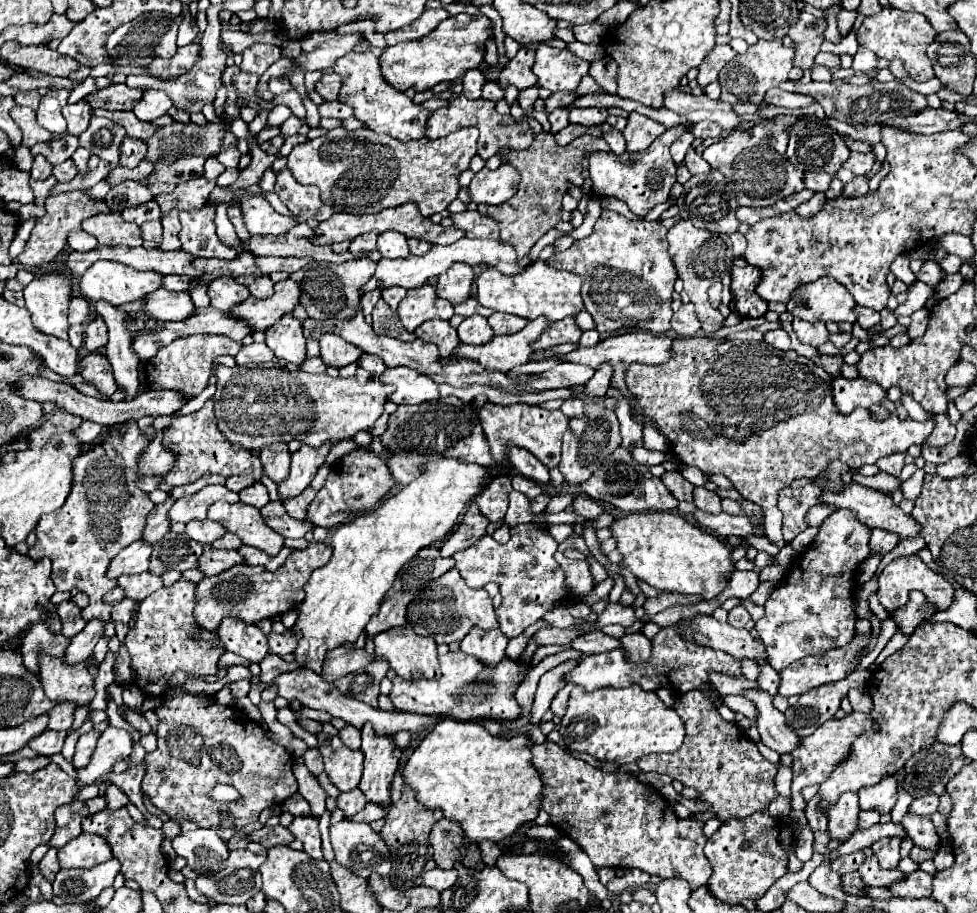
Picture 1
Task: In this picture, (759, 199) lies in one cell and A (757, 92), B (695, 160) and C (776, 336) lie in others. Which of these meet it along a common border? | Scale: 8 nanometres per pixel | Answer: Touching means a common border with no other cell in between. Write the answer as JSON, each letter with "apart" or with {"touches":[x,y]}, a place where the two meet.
{"A":"apart","B":{"touches":[706,161]},"C":"apart"}

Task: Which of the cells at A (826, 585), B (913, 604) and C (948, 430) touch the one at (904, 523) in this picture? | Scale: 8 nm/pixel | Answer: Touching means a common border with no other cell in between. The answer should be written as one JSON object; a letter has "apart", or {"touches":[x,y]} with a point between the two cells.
{"A":{"touches":[856,516]},"B":"apart","C":"apart"}

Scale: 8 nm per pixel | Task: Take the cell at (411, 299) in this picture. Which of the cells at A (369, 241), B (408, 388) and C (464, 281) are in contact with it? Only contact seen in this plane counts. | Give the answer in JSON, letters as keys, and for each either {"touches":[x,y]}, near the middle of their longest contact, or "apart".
{"A":"apart","B":"apart","C":{"touches":[441,297]}}

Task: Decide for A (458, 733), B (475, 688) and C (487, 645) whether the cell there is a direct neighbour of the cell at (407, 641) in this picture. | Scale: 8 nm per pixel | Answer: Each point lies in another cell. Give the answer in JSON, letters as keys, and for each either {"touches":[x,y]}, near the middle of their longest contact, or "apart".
{"A":"apart","B":{"touches":[440,672]},"C":"apart"}

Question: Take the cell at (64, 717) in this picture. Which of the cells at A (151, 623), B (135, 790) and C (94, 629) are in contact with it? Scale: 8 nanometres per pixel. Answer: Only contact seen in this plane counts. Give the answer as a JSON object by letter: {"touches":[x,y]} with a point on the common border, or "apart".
{"A":"apart","B":"apart","C":"apart"}

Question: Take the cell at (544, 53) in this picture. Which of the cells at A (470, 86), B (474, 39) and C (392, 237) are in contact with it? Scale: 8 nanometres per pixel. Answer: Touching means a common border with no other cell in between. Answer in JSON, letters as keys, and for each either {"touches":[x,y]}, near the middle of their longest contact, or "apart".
{"A":"apart","B":"apart","C":"apart"}

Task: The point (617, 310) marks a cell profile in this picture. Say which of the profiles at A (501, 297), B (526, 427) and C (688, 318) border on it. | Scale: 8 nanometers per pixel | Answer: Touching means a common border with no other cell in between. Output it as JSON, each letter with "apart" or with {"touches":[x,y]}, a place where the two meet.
{"A":{"touches":[571,273]},"B":"apart","C":{"touches":[670,321]}}

